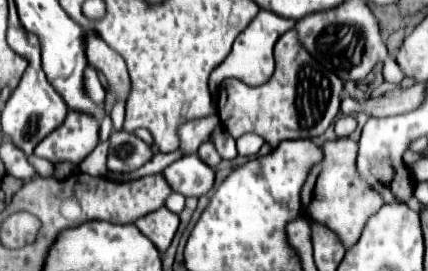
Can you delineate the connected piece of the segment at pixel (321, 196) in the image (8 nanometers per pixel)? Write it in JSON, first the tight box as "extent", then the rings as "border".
{"extent":[301,137,383,247],"border":[[[343,137],[343,139],[327,141],[321,149],[323,149],[323,159],[311,167],[309,177],[301,191],[301,203],[305,209],[311,207],[311,219],[325,223],[331,231],[335,231],[341,237],[345,247],[351,247],[359,239],[365,221],[381,209],[383,205],[381,193],[369,189],[369,185],[361,181],[361,173],[357,173],[357,165],[355,165],[357,159],[355,141]]]}

